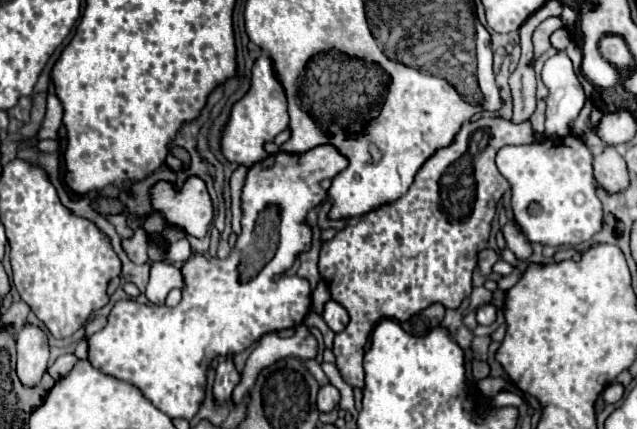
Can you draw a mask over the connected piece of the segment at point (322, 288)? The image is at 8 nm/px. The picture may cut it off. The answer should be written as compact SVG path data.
M320 279L318 281L318 285L316 285L316 289L312 291L312 303L314 303L314 307L316 307L316 311L318 313L322 313L322 307L324 307L324 303L330 299L330 291L328 291L328 285Z

